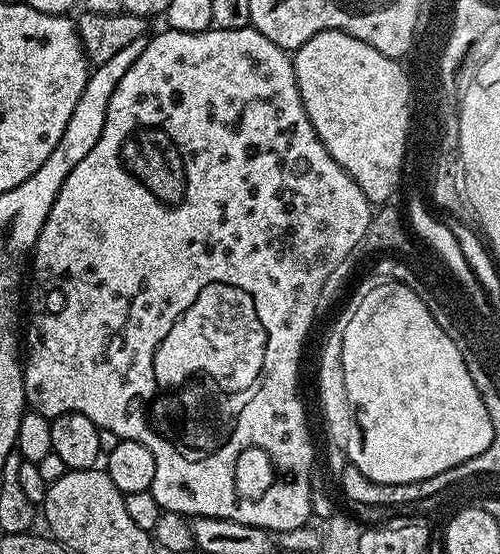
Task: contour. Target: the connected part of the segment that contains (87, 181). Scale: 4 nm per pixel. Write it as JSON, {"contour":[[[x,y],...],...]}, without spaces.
{"contour":[[[250,25],[238,30],[210,28],[201,34],[179,32],[168,28],[162,30],[162,34],[155,35],[153,39],[150,37],[140,47],[140,49],[142,48],[141,55],[126,68],[125,75],[118,80],[117,87],[113,90],[113,95],[104,103],[107,108],[107,120],[103,124],[103,136],[99,136],[99,144],[95,144],[95,148],[91,148],[91,152],[87,152],[87,156],[83,160],[79,160],[79,164],[75,164],[75,172],[71,172],[63,180],[63,188],[59,188],[55,204],[51,204],[51,212],[39,232],[37,243],[33,246],[31,273],[27,278],[27,290],[29,286],[30,296],[41,301],[41,310],[35,311],[30,316],[29,331],[26,334],[24,331],[23,334],[24,345],[25,342],[29,345],[29,351],[24,351],[23,354],[25,400],[34,411],[50,420],[58,418],[61,414],[82,414],[87,416],[87,420],[94,422],[98,430],[110,430],[124,441],[143,444],[143,448],[147,448],[147,452],[151,452],[151,456],[155,456],[155,480],[151,484],[149,493],[155,496],[155,500],[160,504],[162,510],[179,512],[190,519],[202,518],[203,516],[215,516],[217,518],[217,512],[219,510],[223,512],[223,502],[217,504],[215,496],[211,494],[213,492],[211,484],[213,484],[213,474],[215,474],[213,468],[217,466],[217,446],[219,446],[221,438],[225,442],[225,450],[221,450],[221,452],[237,452],[237,448],[241,448],[241,450],[249,448],[249,452],[253,454],[255,446],[261,448],[261,450],[267,448],[273,462],[283,466],[281,470],[285,470],[291,480],[289,480],[289,484],[273,484],[271,492],[265,496],[265,502],[269,502],[269,506],[271,506],[271,500],[275,502],[275,498],[277,498],[277,504],[279,504],[277,508],[265,508],[265,510],[275,510],[275,514],[273,516],[255,516],[251,520],[253,520],[253,526],[258,526],[270,532],[294,530],[306,525],[313,513],[310,498],[310,475],[315,466],[315,463],[313,463],[313,442],[309,439],[309,426],[305,423],[305,406],[301,403],[300,396],[297,395],[297,369],[301,366],[301,349],[304,348],[305,337],[308,336],[309,329],[313,326],[313,317],[317,314],[317,305],[321,302],[321,293],[325,290],[325,281],[336,272],[337,265],[357,245],[360,247],[364,243],[365,234],[368,231],[369,222],[374,216],[374,211],[371,209],[367,196],[363,196],[359,184],[355,184],[355,180],[351,180],[351,176],[347,176],[347,172],[343,168],[339,168],[339,164],[335,164],[331,152],[327,152],[327,148],[323,148],[323,144],[303,108],[303,100],[293,71],[293,60],[286,50],[271,44],[271,40],[267,40],[267,36],[263,36]]]}

